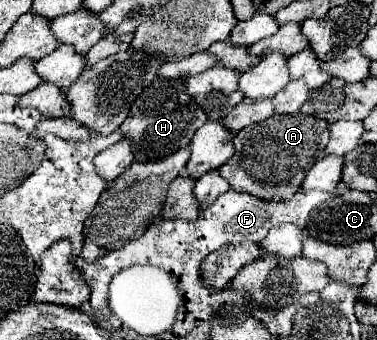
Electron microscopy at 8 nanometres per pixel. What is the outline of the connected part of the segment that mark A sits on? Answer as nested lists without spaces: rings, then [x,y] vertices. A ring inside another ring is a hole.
[[[274,114],[264,122],[242,128],[234,136],[236,154],[218,170],[234,190],[248,192],[260,200],[290,200],[302,186],[306,172],[318,160],[320,148],[324,152],[330,140],[330,126],[326,120],[306,114]],[[252,154],[280,154],[280,156],[252,156]]]

